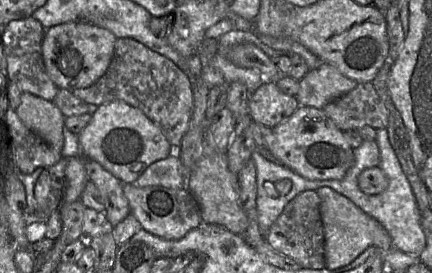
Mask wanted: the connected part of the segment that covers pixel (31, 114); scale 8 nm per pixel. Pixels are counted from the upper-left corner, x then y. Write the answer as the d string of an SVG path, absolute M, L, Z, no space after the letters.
M22 92L21 103L16 112L26 127L62 155L65 117L53 101Z

